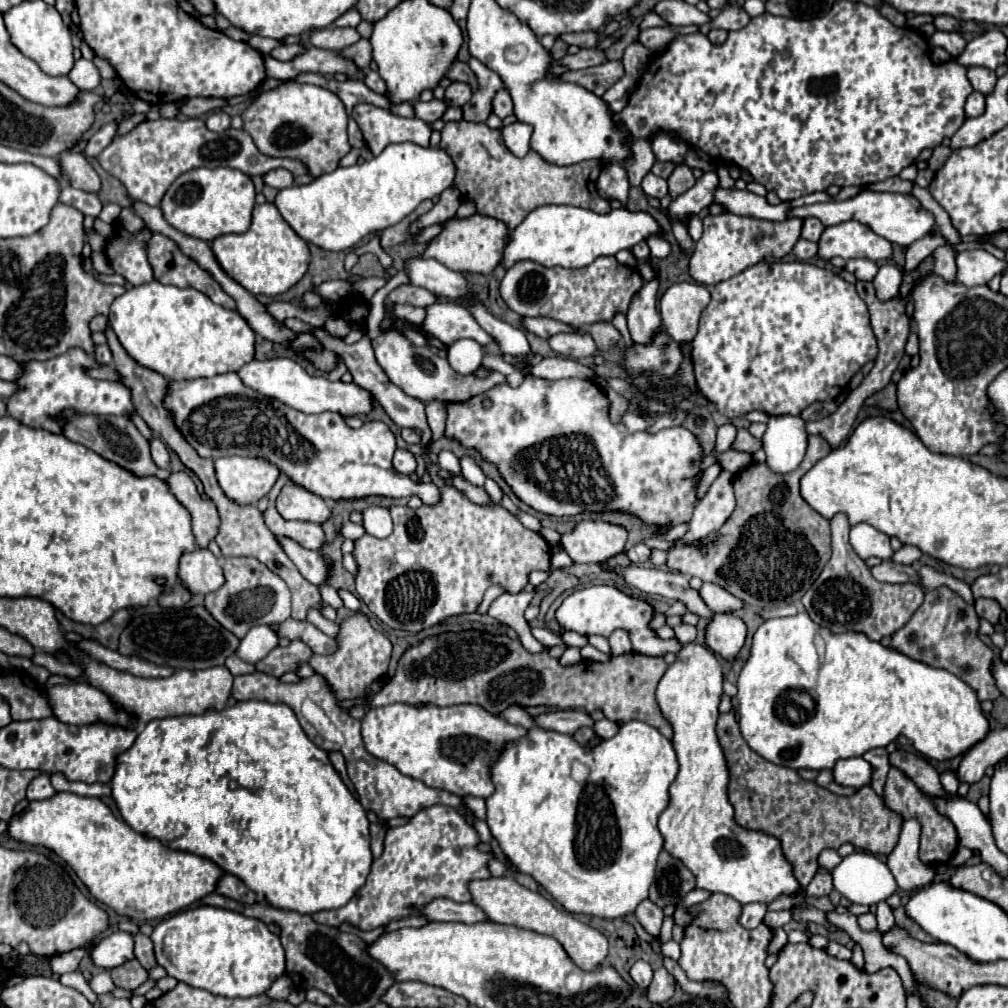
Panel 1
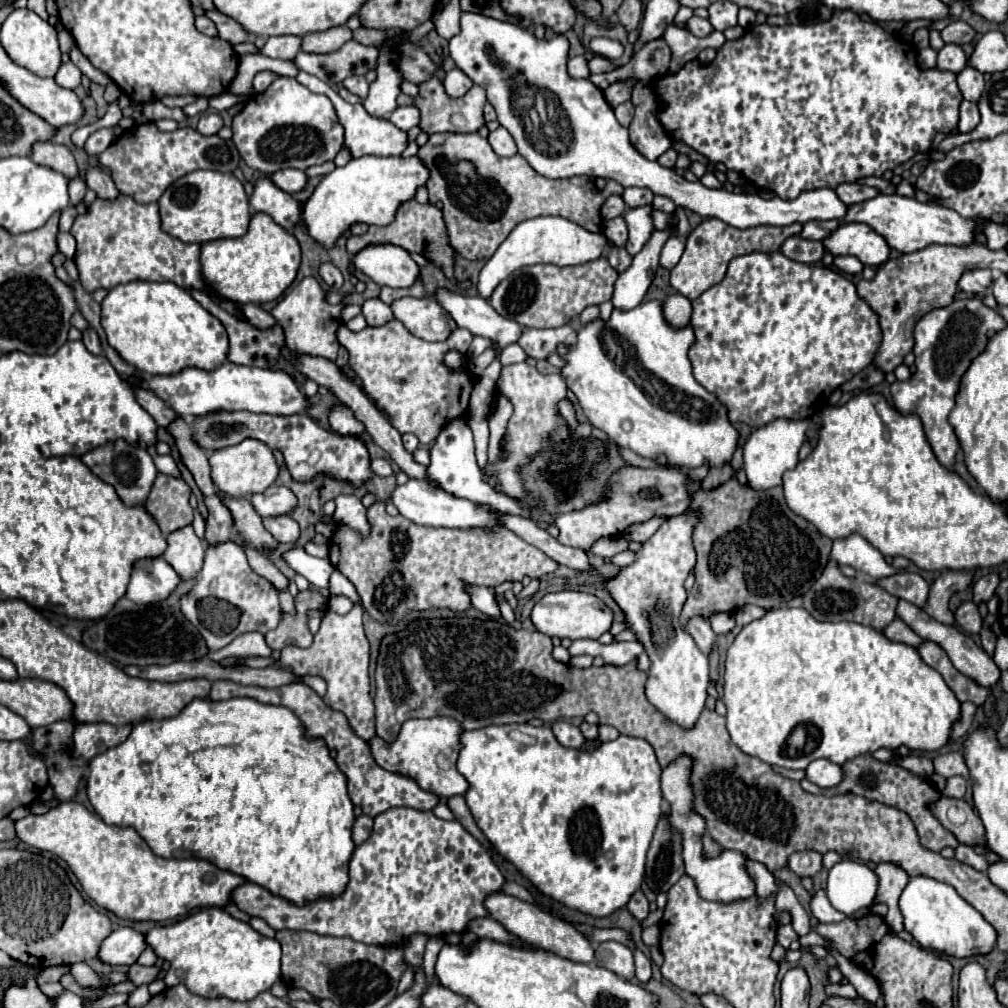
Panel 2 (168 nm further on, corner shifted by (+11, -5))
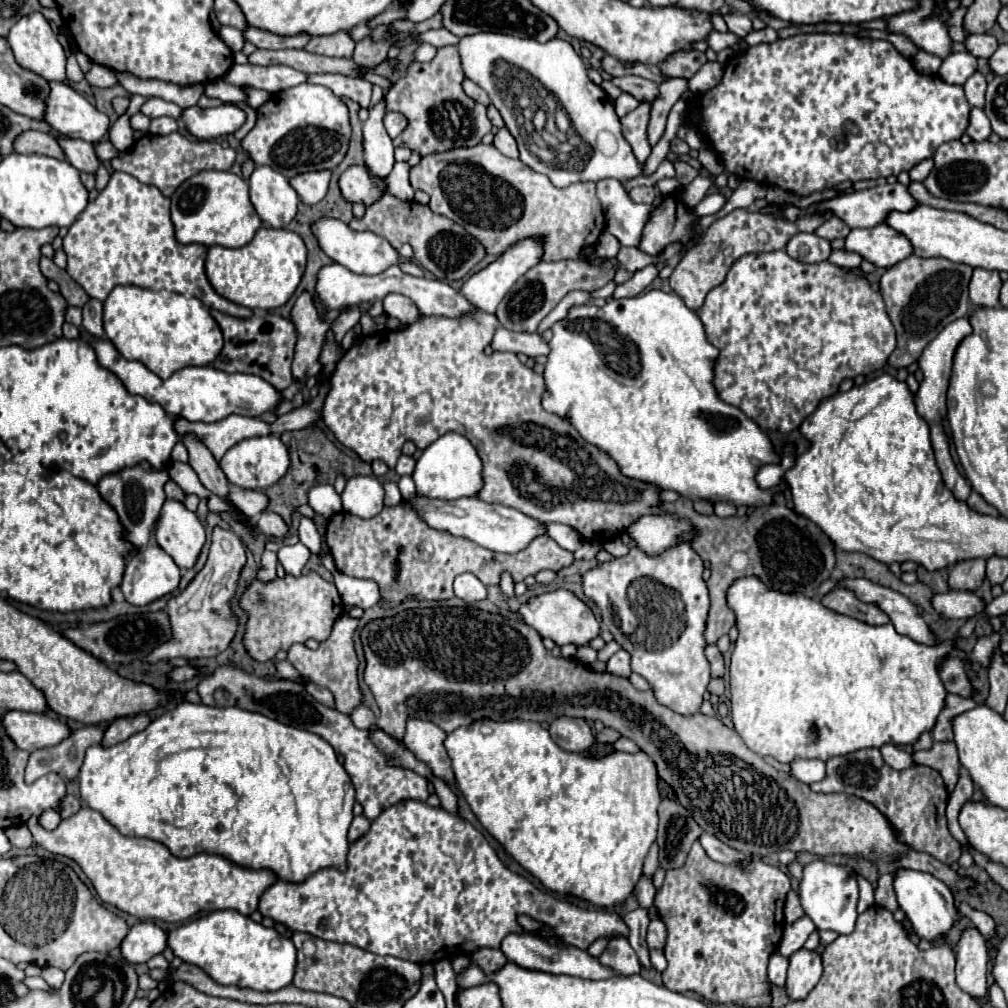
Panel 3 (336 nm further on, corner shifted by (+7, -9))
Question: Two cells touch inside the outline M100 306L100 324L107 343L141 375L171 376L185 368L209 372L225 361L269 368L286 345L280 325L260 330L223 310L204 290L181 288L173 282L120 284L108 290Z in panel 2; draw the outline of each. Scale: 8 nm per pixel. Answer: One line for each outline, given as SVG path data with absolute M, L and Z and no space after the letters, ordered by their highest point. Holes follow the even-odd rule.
M134 281L108 290L101 306L100 324L107 343L141 375L171 376L185 368L207 372L228 361L229 336L225 326L173 282Z
M189 288L187 289L190 296L197 303L201 304L203 308L206 308L208 312L211 312L215 318L221 321L221 324L225 326L226 332L229 336L229 354L227 356L228 361L233 361L234 364L240 364L244 366L257 366L259 368L269 368L274 365L276 360L280 358L280 350L283 345L286 345L286 339L284 335L284 329L277 325L277 327L270 330L260 330L247 323L244 320L238 320L236 316L232 316L226 310L223 310L219 304L216 304L204 290Z

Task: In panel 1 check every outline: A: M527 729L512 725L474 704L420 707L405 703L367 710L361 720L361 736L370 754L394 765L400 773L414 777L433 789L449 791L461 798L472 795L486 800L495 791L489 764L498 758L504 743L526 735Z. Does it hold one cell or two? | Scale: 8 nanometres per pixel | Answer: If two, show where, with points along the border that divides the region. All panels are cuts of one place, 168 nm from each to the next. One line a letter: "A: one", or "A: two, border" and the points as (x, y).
A: one

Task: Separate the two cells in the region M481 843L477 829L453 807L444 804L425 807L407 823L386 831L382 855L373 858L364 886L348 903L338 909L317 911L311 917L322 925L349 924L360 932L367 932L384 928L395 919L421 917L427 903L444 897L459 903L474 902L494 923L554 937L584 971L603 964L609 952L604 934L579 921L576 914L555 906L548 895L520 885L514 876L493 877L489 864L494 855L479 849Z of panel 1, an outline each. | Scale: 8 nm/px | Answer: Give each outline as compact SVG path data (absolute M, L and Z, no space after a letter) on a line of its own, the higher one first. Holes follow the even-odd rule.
M444 804L425 807L410 817L407 823L391 827L386 831L382 855L373 858L364 886L356 891L348 903L338 909L317 911L311 914L311 917L316 920L316 923L322 925L340 927L340 925L349 924L360 932L367 932L376 928L384 928L395 919L415 915L421 917L425 905L434 899L444 897L459 903L471 902L469 884L474 880L493 877L490 874L489 864L494 855L492 852L479 849L481 843L482 837L479 836L477 829L453 807Z
M512 875L474 880L469 884L469 891L472 895L471 902L478 905L490 921L554 937L562 944L572 961L584 971L603 964L608 956L609 944L604 934L590 924L579 921L576 914L555 906L548 895L541 895L539 891L532 891L520 885Z

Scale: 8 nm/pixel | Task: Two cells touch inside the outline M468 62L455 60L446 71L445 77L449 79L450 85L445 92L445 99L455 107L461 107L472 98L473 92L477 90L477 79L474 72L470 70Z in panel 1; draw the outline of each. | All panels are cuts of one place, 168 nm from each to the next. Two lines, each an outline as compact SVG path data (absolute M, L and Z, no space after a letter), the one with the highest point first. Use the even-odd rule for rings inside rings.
M455 60L448 71L446 71L445 77L451 82L468 83L469 86L472 86L472 91L475 92L477 90L477 79L474 72L470 69L468 62L463 63L462 61Z
M450 82L445 92L445 99L449 100L450 104L455 107L461 107L468 103L468 100L472 98L472 86L463 82Z

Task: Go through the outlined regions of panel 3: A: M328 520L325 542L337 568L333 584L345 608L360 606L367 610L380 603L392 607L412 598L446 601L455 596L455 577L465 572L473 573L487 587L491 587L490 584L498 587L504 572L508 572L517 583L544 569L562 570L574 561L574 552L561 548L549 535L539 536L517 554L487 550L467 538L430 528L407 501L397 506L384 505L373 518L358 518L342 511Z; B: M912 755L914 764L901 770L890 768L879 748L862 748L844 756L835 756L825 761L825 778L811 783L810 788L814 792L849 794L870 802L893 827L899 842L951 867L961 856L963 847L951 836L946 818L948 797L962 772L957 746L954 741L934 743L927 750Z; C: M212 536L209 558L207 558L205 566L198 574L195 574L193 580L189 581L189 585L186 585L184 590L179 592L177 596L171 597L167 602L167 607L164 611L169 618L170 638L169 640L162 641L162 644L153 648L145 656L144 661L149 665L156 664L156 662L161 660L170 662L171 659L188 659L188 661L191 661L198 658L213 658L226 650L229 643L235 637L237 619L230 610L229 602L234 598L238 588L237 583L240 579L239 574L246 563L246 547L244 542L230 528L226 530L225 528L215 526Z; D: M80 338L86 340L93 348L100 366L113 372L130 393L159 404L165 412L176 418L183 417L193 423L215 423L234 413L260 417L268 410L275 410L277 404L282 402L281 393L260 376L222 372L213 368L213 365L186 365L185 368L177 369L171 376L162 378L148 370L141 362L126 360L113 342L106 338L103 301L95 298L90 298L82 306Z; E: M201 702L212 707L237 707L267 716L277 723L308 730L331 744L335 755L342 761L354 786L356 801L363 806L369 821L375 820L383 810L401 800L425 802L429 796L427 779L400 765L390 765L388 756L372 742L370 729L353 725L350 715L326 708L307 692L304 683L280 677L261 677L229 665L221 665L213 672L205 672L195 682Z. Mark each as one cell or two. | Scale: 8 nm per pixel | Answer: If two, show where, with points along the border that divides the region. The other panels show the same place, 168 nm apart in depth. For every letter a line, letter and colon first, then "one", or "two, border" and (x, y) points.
A: two, border (337, 571), (342, 571), (355, 577), (371, 578), (379, 587), (381, 602)
B: two, border (914, 763), (928, 764), (935, 768), (944, 781), (948, 795)
C: one
D: two, border (82, 326), (97, 337), (105, 337)
E: one

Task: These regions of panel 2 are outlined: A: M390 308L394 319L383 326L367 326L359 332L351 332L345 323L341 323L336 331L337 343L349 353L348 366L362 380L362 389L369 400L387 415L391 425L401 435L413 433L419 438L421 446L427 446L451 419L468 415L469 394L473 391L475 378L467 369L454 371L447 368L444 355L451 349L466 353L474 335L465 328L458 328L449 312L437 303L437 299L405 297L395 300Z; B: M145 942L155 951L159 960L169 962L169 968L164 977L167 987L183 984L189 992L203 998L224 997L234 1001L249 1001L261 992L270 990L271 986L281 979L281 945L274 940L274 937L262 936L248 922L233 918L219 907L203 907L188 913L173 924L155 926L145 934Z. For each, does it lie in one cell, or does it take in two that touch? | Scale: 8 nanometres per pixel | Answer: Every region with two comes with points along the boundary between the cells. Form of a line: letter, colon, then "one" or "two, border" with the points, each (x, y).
A: two, border (394, 319), (398, 319), (414, 335), (427, 341), (444, 341), (457, 326)
B: one

